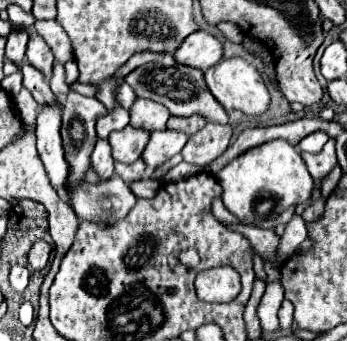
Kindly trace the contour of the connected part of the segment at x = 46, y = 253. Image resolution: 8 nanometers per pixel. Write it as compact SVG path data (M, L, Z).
M44 240L36 241L28 253L28 263L31 268L42 270L48 263L51 251L51 246Z

